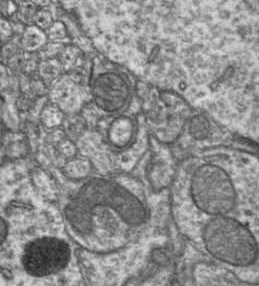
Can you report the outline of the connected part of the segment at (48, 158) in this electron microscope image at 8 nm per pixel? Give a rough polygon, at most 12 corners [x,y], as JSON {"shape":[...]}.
{"shape":[[24,120],[30,156],[58,184],[66,230],[89,251],[117,251],[149,220],[141,181],[57,167],[41,121]]}

